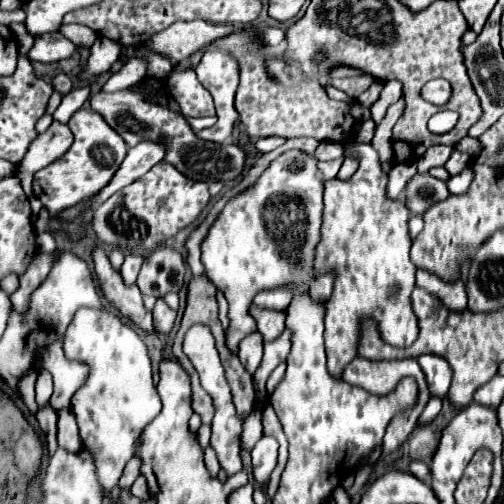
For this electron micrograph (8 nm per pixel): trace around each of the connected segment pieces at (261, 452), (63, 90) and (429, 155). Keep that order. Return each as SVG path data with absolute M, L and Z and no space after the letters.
M262 436L258 444L252 448L252 466L254 468L254 478L258 484L268 484L270 474L278 462L278 442L272 436Z
M58 74L52 84L54 84L54 90L58 90L62 96L68 94L73 88L73 82L68 74Z
M430 146L418 160L418 172L428 172L432 166L446 164L446 160L454 150L456 150L454 146Z

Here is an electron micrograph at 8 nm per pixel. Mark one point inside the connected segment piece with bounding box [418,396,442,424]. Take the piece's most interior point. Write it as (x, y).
(435, 404)

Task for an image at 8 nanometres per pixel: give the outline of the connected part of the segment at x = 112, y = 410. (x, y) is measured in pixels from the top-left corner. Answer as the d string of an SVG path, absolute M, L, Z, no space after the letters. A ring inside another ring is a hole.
M80 308L68 324L64 338L68 360L90 364L86 384L72 396L72 410L80 428L82 444L96 456L98 476L104 488L118 484L126 462L134 456L136 440L144 426L160 412L160 396L152 384L152 368L144 342L114 312Z

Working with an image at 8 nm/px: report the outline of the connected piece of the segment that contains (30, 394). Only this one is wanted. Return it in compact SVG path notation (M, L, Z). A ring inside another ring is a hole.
M30 370L28 374L24 374L24 378L18 382L18 390L26 402L26 406L30 408L30 412L36 414L38 406L34 402L34 382L36 382L36 376L38 376L38 370Z

